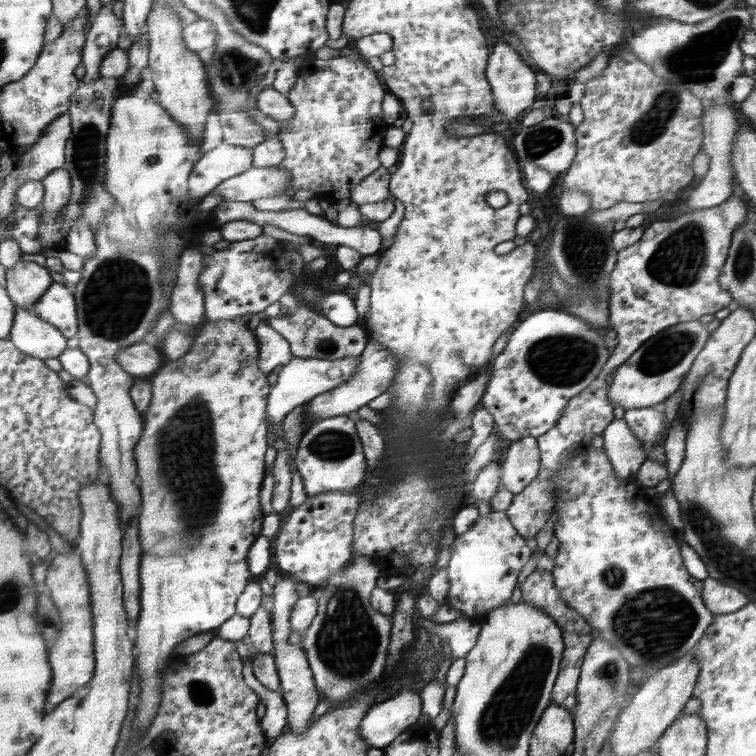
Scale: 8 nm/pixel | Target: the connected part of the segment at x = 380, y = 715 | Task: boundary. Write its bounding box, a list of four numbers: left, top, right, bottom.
[359,690,421,749]

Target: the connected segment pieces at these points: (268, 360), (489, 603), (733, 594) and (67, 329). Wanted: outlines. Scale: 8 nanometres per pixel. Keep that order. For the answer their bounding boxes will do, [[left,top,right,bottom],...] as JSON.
[[254,322,293,376],[445,510,530,616],[703,576,751,615],[31,282,79,339]]

